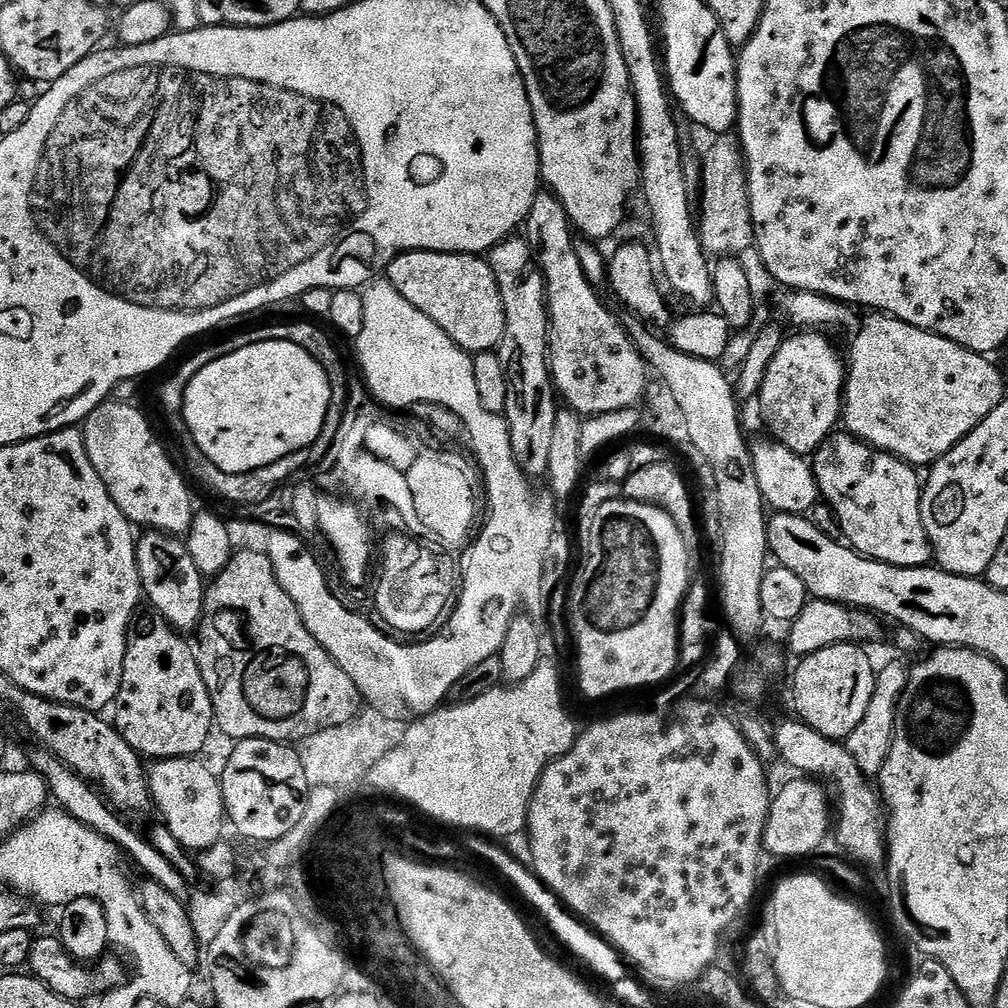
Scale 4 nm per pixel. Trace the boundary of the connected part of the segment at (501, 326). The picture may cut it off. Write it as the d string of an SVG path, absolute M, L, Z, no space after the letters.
M403 252L388 263L386 278L430 322L442 326L463 352L475 354L499 349L506 330L502 294L494 270L480 254L467 252Z

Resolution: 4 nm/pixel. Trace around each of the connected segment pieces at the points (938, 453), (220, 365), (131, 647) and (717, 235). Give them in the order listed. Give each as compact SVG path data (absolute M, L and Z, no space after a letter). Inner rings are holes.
M868 314L846 352L842 424L857 440L889 452L913 466L931 466L1006 398L1004 376L987 355L971 352L933 332L910 326L887 314Z
M267 340L257 344L247 344L242 346L242 350L234 350L230 354L210 362L210 366L202 366L202 370L198 370L198 374L194 374L193 380L186 388L183 418L190 440L196 444L202 454L214 462L216 467L220 467L226 474L246 474L247 472L259 472L262 466L270 466L274 462L278 462L278 458L286 458L286 454L294 454L298 450L312 445L318 438L318 434L322 434L322 426L326 422L326 410L330 410L331 397L330 378L326 374L326 370L322 370L318 361L310 358L310 354L306 354L306 350L302 350L302 346L298 346L294 342Z
M158 614L152 616L137 615L132 627L128 630L126 658L122 666L122 682L120 693L115 698L114 723L120 736L126 738L130 747L139 752L141 757L149 761L169 760L170 758L193 758L201 755L208 735L214 732L214 717L210 694L206 690L206 682L202 678L200 663L196 660L196 652L187 644L185 637L170 627Z
M716 138L704 156L700 168L699 191L704 194L698 212L698 235L705 252L716 258L736 258L742 250L754 244L752 219L748 201L748 173L740 145L732 138Z

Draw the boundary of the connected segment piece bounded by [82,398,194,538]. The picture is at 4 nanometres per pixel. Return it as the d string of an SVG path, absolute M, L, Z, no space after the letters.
M109 398L82 421L86 454L94 470L98 470L98 478L106 482L110 498L114 498L118 510L126 514L130 523L139 527L141 524L144 530L183 537L194 515L188 484L172 465L159 438L152 433L147 418L134 405L132 402Z

